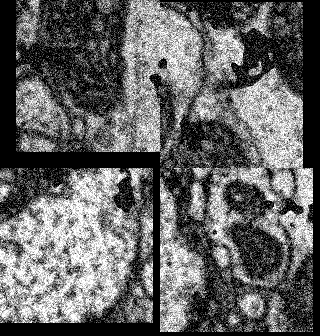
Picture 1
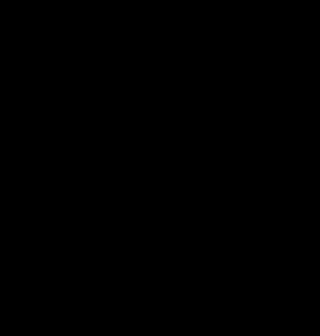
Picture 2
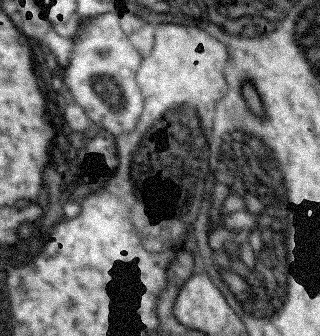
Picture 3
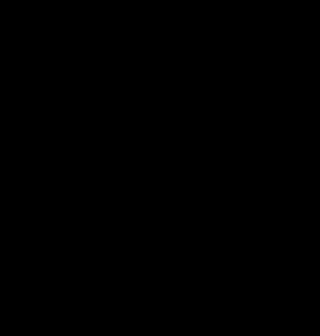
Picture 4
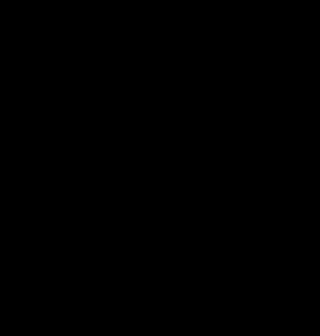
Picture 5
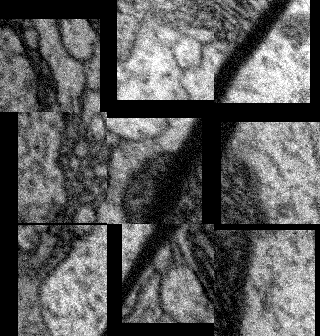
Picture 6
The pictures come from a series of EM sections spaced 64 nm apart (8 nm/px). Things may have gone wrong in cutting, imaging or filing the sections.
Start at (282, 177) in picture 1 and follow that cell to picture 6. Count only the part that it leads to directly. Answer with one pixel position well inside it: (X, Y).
(188, 53)

